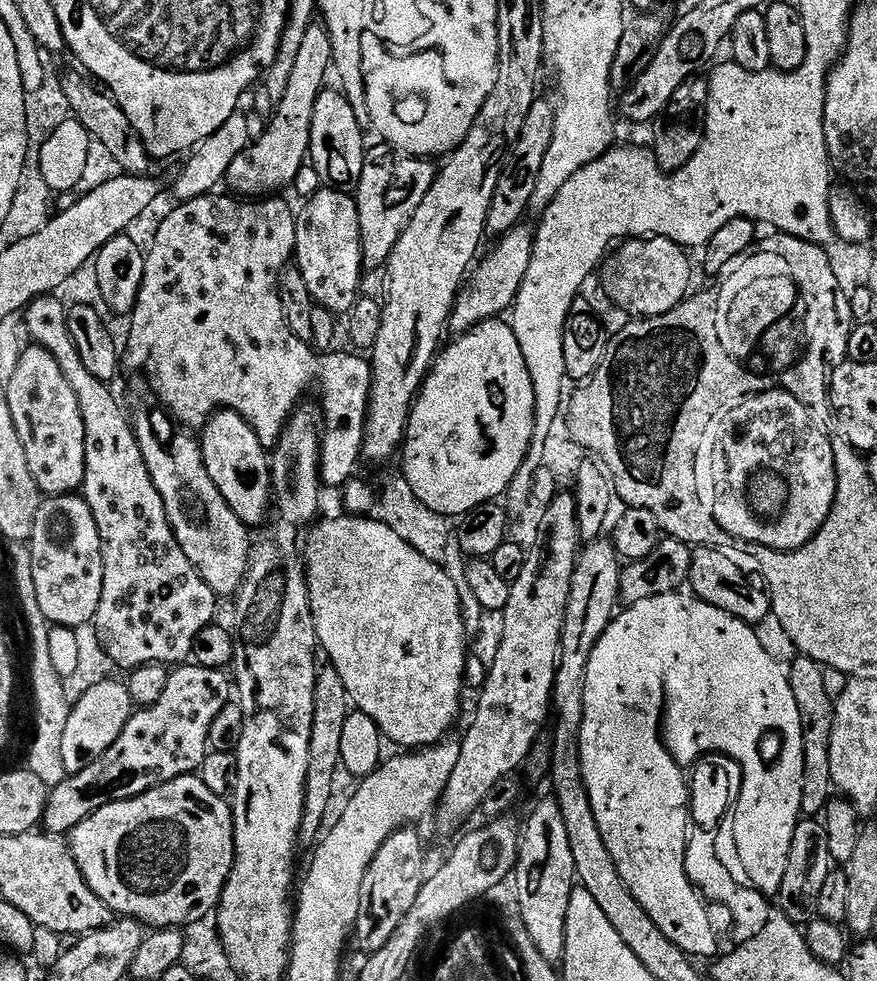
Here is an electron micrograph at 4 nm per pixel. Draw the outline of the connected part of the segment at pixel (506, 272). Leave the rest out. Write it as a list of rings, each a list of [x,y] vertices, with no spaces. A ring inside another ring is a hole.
[[[518,226],[508,232],[500,240],[502,242],[497,250],[490,253],[484,261],[479,261],[480,269],[471,273],[470,279],[461,287],[452,306],[452,315],[448,317],[448,328],[451,331],[456,331],[456,334],[468,333],[486,320],[503,317],[503,312],[507,313],[515,305],[520,288],[524,285],[524,276],[528,272],[534,249],[533,229],[524,227]]]

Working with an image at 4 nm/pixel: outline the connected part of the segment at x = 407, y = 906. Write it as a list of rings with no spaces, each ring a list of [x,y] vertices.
[[[404,828],[392,838],[382,848],[380,856],[386,859],[386,865],[376,860],[372,863],[368,873],[368,894],[370,892],[370,908],[374,918],[374,927],[363,942],[365,953],[371,954],[380,951],[386,946],[390,938],[394,936],[397,928],[402,925],[408,912],[415,904],[415,896],[421,890],[426,879],[424,872],[424,858],[426,852],[421,838],[414,832],[415,829]]]

